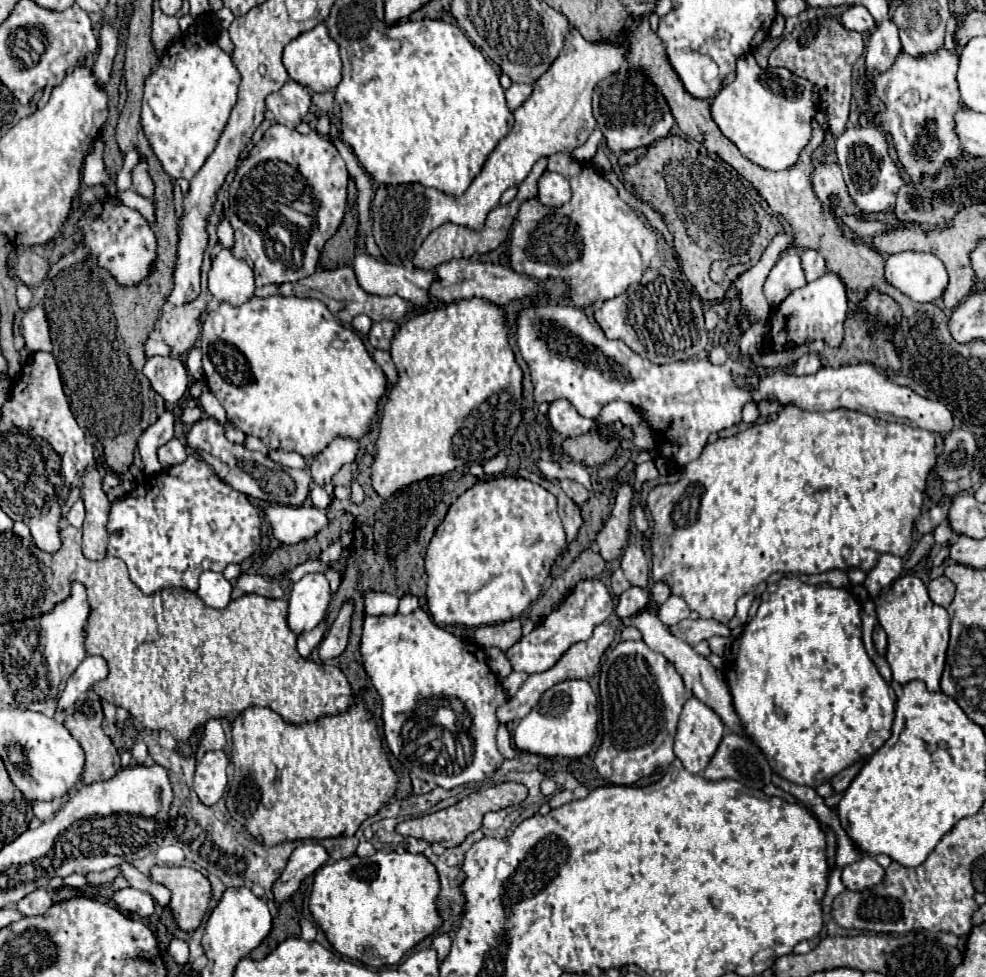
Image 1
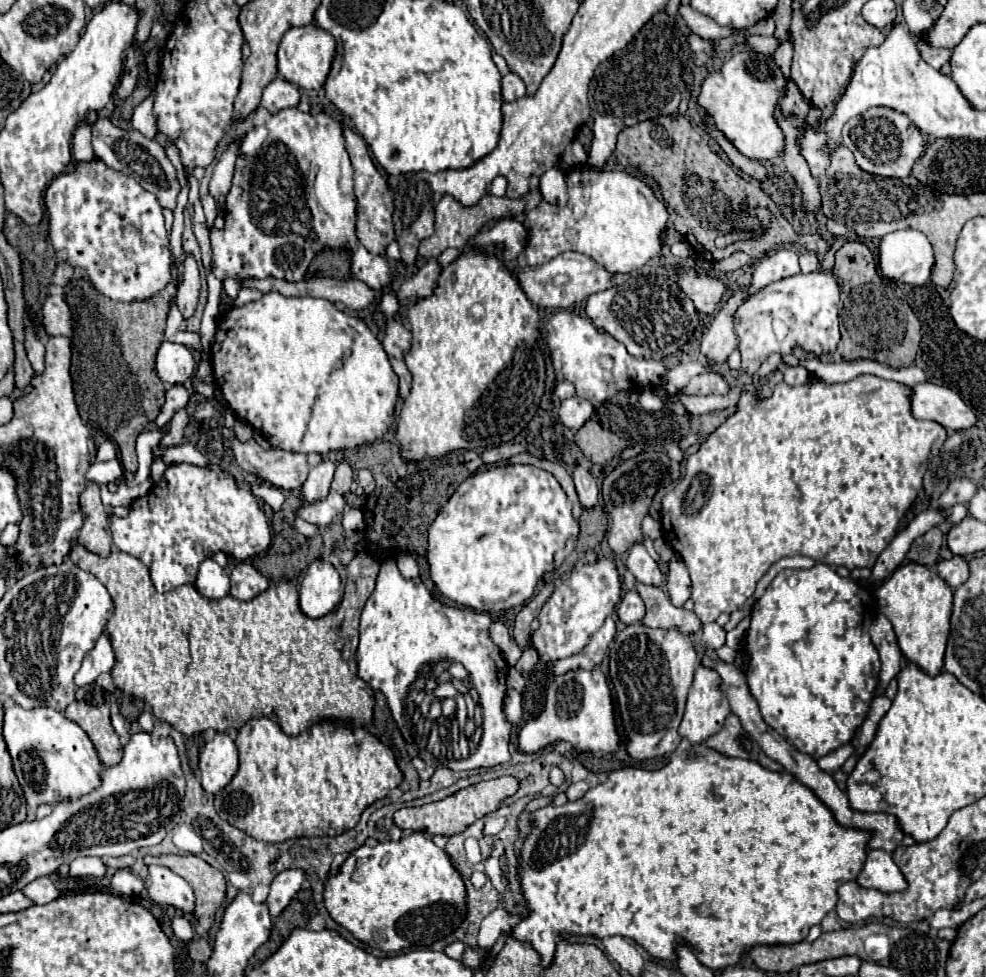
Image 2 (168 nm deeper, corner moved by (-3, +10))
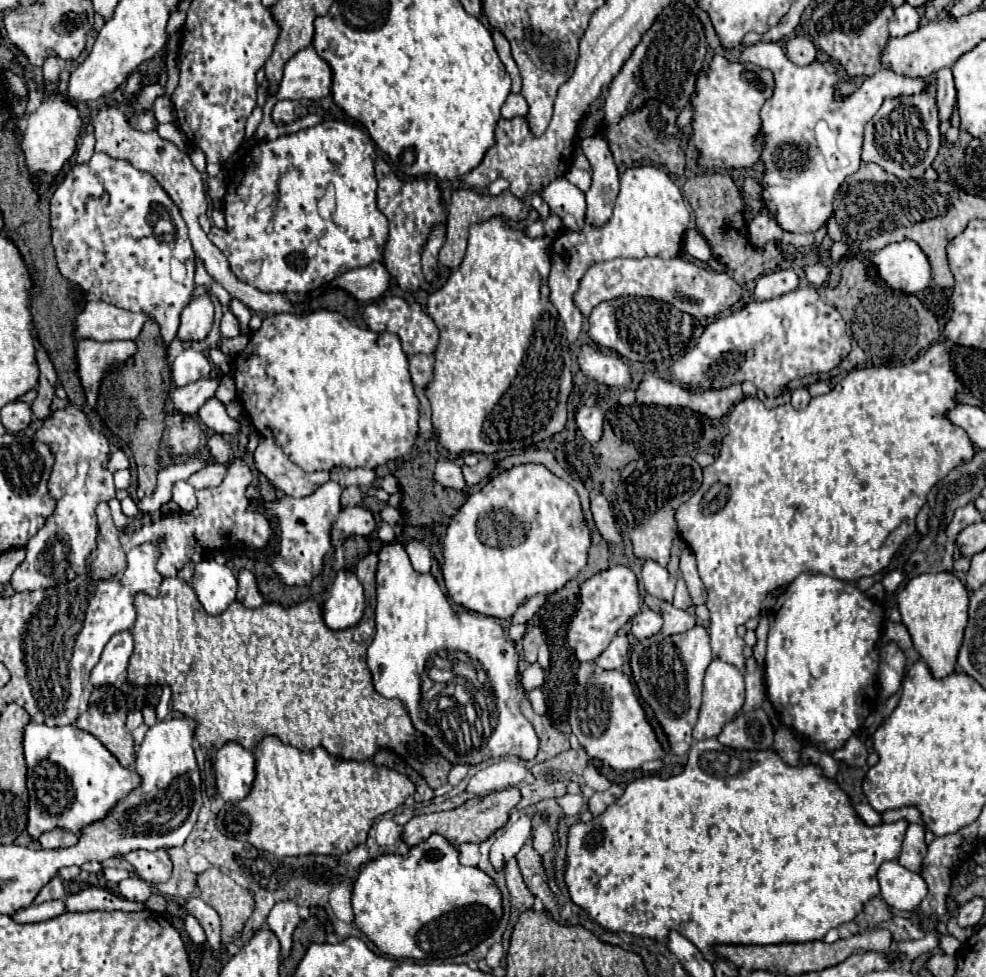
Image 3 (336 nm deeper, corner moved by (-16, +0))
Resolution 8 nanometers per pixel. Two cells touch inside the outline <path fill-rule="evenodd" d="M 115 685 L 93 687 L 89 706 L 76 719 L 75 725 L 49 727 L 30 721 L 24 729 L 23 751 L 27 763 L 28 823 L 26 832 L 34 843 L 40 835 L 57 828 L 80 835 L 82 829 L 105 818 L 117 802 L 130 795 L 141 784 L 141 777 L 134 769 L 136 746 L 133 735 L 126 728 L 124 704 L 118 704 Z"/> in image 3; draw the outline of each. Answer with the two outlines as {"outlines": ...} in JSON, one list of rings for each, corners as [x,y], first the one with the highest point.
{"outlines":[[[[105,685],[93,687],[89,699],[89,706],[81,716],[76,719],[76,728],[89,732],[92,736],[98,738],[103,746],[113,754],[118,762],[125,768],[134,768],[136,759],[136,746],[133,742],[133,735],[129,728],[126,728],[124,720],[126,720],[126,710],[124,704],[118,704],[118,693],[115,685]]],[[[30,721],[24,729],[23,751],[27,763],[28,823],[26,832],[34,843],[40,835],[57,828],[80,835],[82,829],[105,818],[117,802],[130,795],[141,784],[141,777],[133,768],[125,768],[98,738],[79,730],[75,725],[49,727]]]]}

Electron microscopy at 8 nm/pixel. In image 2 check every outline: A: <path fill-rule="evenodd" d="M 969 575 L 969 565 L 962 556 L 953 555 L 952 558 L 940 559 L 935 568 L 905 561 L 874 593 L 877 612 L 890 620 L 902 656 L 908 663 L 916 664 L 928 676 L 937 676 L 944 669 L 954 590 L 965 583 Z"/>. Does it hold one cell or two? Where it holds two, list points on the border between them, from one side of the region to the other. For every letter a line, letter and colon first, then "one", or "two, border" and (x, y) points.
A: two, border (935, 568), (936, 573), (953, 591)

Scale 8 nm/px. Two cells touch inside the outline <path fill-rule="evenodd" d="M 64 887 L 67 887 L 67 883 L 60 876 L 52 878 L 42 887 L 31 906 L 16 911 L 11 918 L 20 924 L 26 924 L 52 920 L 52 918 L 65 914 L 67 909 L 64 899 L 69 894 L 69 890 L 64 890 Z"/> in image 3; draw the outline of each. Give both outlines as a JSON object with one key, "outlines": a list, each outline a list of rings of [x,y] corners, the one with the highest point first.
{"outlines":[[[[60,876],[52,878],[50,882],[42,887],[36,898],[34,898],[33,904],[38,905],[49,902],[49,900],[65,899],[69,894],[69,890],[64,890],[64,887],[67,887],[67,883]]],[[[64,899],[49,900],[49,902],[43,902],[43,904],[32,904],[24,907],[23,910],[16,911],[11,918],[20,924],[37,923],[52,920],[52,918],[65,914],[66,911]]]]}

